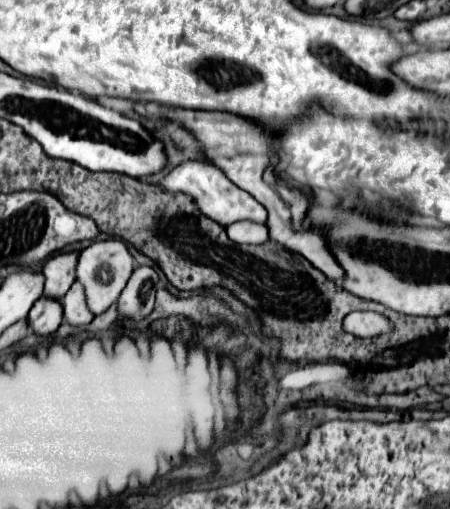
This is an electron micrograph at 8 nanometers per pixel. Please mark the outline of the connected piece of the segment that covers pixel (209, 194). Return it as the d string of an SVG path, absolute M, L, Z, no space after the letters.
M184 162L184 164L176 166L170 174L166 174L166 178L160 184L166 190L190 194L194 198L194 202L198 204L198 208L202 210L202 214L206 214L220 226L230 226L232 222L238 222L238 220L266 222L266 216L268 216L260 202L256 202L248 192L240 190L236 184L232 184L226 178L226 174L216 166L206 166L202 162Z

